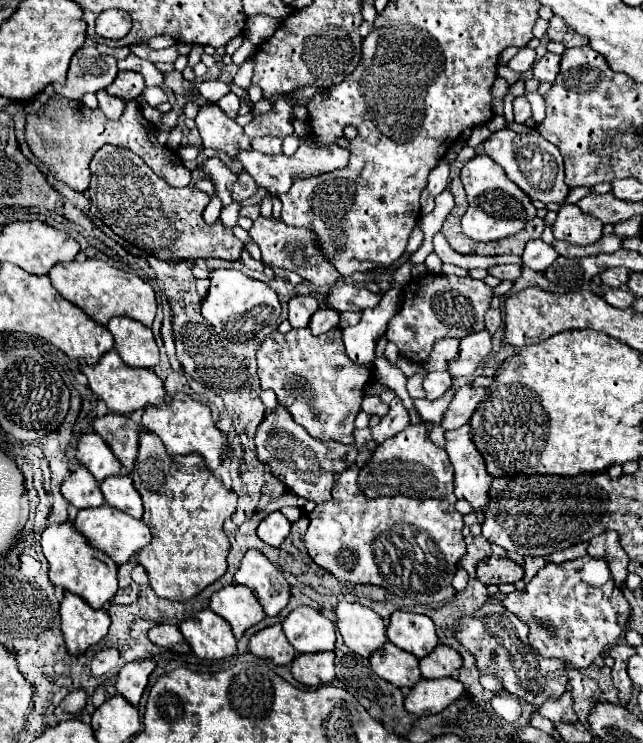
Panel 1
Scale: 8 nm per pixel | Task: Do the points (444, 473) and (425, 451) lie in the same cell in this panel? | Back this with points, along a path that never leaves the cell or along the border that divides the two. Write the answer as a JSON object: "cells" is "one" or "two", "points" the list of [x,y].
{"cells":"one","points":[[432,453]]}

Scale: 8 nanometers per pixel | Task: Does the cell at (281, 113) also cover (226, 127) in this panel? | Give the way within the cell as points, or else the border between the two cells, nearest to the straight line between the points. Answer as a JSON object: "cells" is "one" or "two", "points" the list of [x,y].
{"cells":"two","points":[[243,128],[244,132],[250,138],[276,137],[281,139]]}

